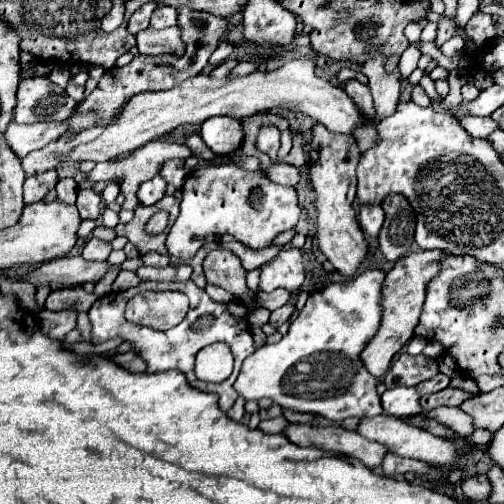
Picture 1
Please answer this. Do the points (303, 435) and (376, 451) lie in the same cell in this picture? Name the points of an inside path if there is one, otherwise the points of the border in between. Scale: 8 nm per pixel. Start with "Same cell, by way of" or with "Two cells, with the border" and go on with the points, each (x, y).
Same cell, by way of (348, 446)

